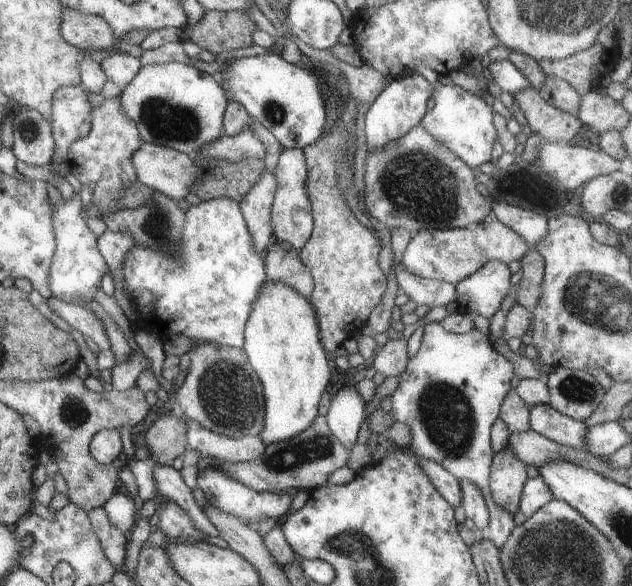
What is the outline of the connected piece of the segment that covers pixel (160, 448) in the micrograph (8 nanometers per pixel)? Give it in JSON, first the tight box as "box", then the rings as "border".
{"box":[144,414,189,466],"border":[[[171,414],[171,416],[163,416],[160,420],[157,420],[145,432],[144,442],[157,465],[171,466],[173,459],[177,458],[177,456],[182,457],[189,447],[187,436],[188,424],[185,422],[185,418]]]}

